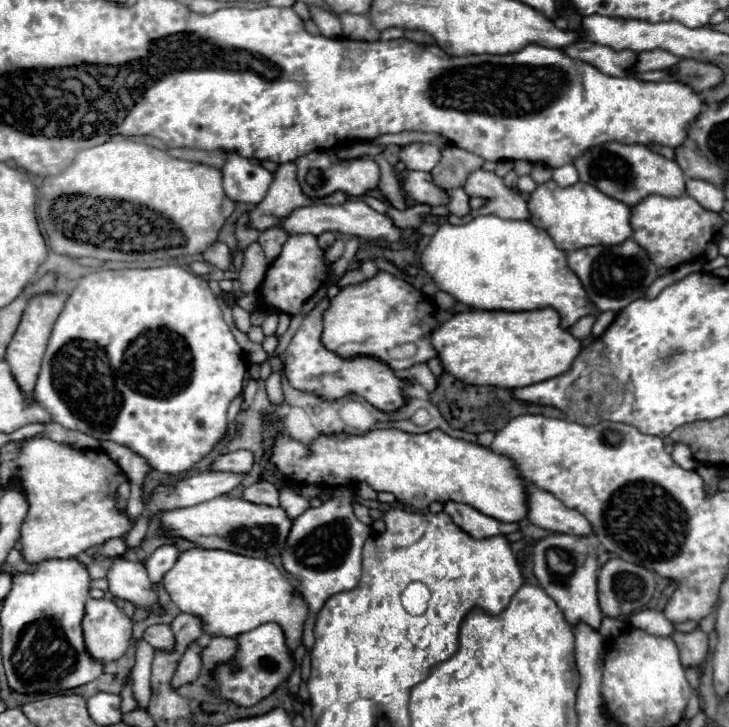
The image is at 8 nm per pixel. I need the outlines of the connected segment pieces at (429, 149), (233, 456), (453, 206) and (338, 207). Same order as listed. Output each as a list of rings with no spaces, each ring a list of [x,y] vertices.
[[[414,142],[414,144],[400,146],[398,156],[406,164],[406,170],[426,170],[428,172],[438,164],[442,152],[434,144]]]
[[[236,450],[236,452],[226,452],[214,458],[212,470],[218,472],[234,472],[234,474],[246,474],[250,472],[254,464],[254,456],[250,450]]]
[[[454,188],[454,190],[448,190],[450,194],[450,214],[456,214],[456,216],[466,216],[472,208],[470,208],[470,196],[464,192],[464,188]]]
[[[346,200],[344,204],[300,206],[300,208],[292,210],[290,216],[280,220],[280,228],[284,228],[290,236],[292,234],[314,234],[314,236],[320,236],[322,232],[340,232],[340,234],[350,234],[350,236],[358,236],[358,238],[364,238],[364,240],[382,238],[382,240],[388,240],[388,242],[396,242],[400,238],[400,234],[402,234],[402,230],[396,228],[390,218],[386,218],[384,214],[378,214],[376,210],[372,210],[362,200]]]

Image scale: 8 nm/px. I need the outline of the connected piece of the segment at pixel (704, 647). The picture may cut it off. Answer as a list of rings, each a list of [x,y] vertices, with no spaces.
[[[700,628],[692,632],[674,630],[670,638],[676,642],[680,650],[680,662],[684,668],[700,668],[708,654],[708,634]]]

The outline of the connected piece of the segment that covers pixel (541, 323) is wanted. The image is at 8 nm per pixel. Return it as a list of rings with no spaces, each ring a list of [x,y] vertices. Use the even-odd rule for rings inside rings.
[[[552,308],[510,312],[510,310],[466,310],[456,312],[444,324],[432,332],[432,346],[438,352],[442,366],[448,374],[474,386],[496,386],[496,388],[522,388],[536,382],[554,378],[570,370],[572,360],[582,350],[580,340],[576,340],[568,330],[560,328],[560,316]]]

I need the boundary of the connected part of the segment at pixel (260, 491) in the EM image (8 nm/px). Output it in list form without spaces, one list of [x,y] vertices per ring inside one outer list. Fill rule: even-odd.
[[[260,480],[252,486],[248,486],[244,490],[244,498],[248,502],[254,502],[254,504],[266,504],[266,506],[278,506],[278,490],[266,482],[266,480]]]

